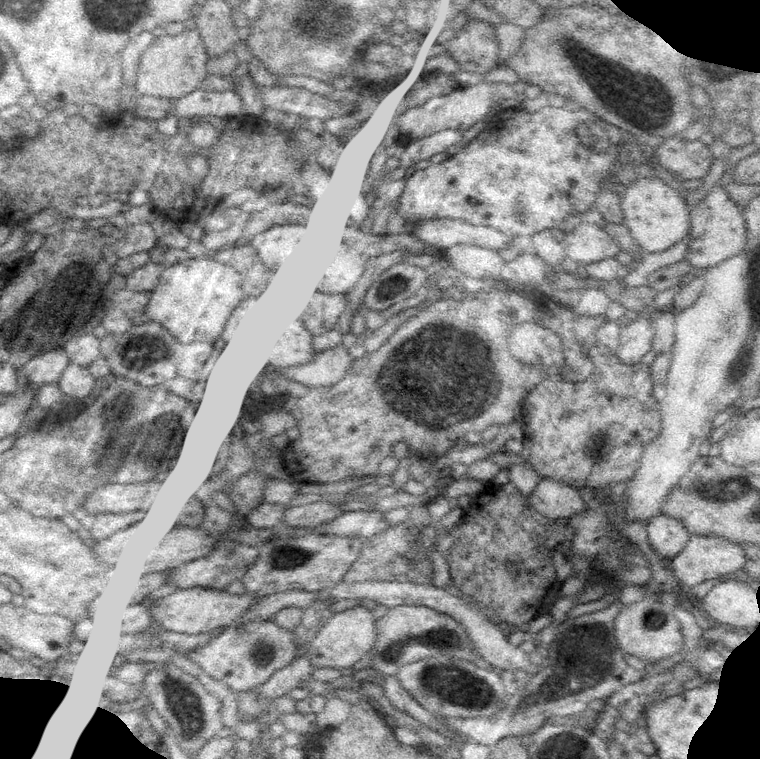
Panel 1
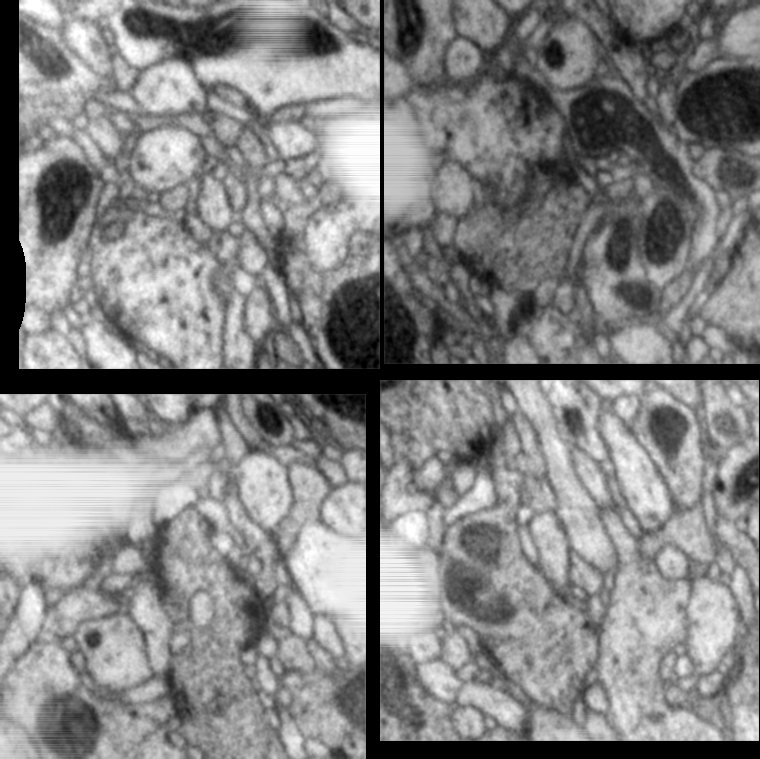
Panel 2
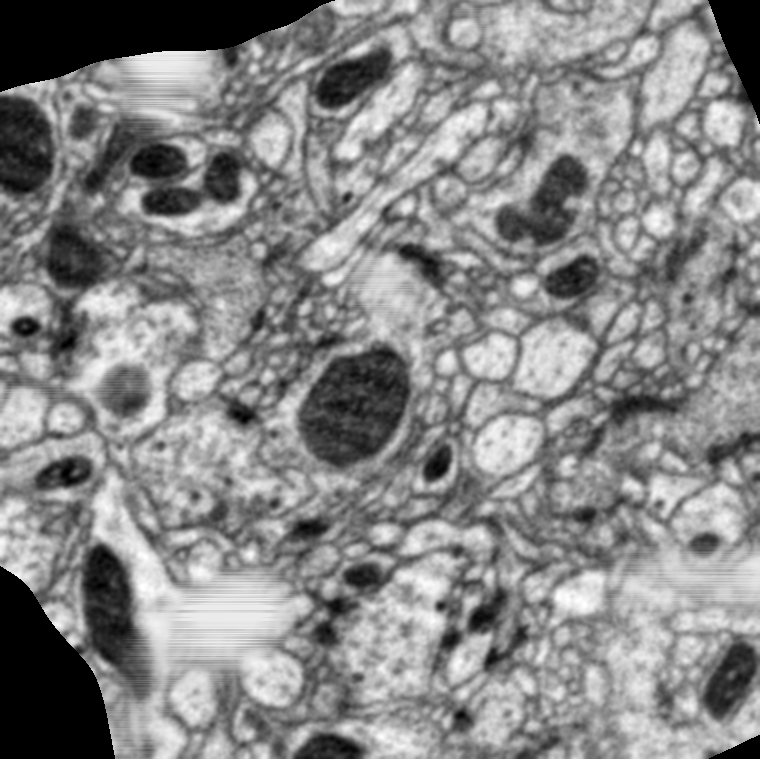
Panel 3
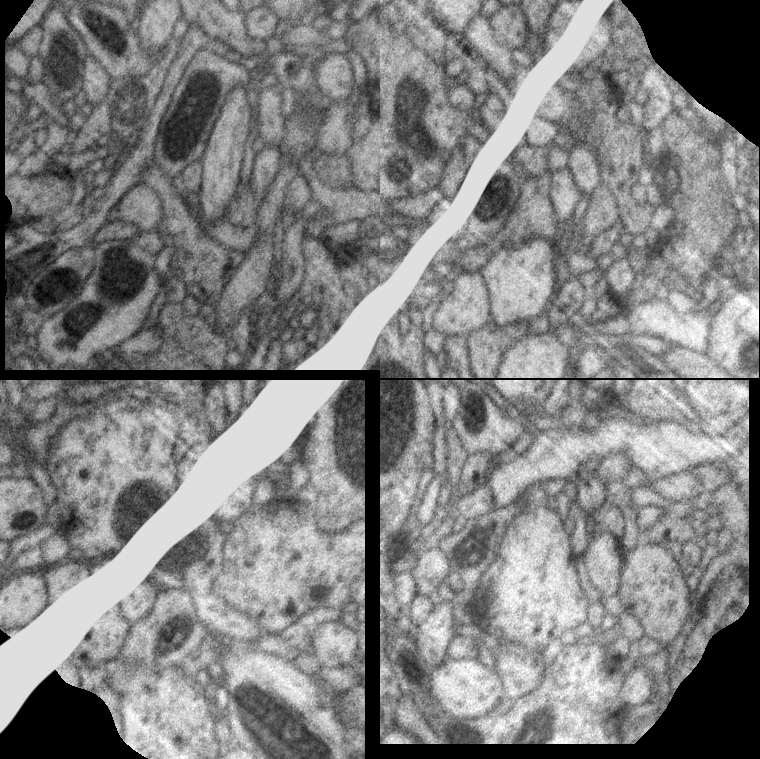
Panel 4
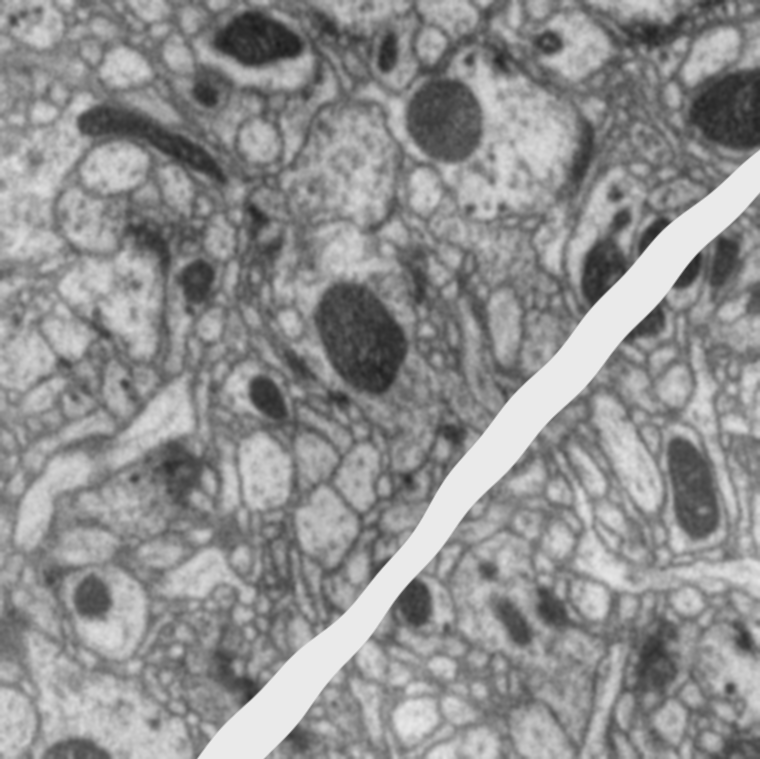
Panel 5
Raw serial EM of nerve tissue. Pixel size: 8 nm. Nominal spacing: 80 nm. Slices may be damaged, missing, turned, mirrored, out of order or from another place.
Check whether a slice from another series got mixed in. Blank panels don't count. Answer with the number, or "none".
none

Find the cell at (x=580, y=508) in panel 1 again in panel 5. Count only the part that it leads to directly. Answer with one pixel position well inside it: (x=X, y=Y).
(x=426, y=190)

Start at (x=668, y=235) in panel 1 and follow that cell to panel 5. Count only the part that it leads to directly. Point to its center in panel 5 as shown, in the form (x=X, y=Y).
(x=117, y=168)

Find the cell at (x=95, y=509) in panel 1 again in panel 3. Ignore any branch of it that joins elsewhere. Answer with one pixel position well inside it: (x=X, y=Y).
(x=479, y=161)

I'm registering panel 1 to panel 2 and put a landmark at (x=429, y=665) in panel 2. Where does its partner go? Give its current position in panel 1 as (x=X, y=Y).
(x=64, y=352)

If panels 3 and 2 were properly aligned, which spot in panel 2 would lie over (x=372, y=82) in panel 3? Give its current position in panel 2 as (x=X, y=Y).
(x=659, y=460)

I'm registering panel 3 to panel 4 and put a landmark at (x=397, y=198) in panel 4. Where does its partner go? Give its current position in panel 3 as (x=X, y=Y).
(x=496, y=250)

